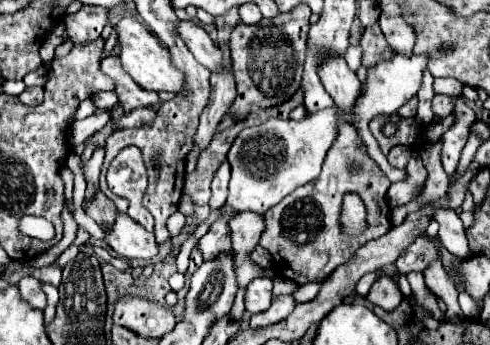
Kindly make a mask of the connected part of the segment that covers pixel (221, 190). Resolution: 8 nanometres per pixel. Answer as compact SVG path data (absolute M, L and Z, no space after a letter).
M223 161L221 163L221 167L217 169L217 173L215 173L215 179L213 179L213 185L211 185L211 189L213 189L213 197L211 197L211 201L209 201L209 207L211 207L211 211L215 211L215 209L219 209L219 207L223 207L225 205L225 201L227 201L227 185L229 185L229 163L227 161Z

